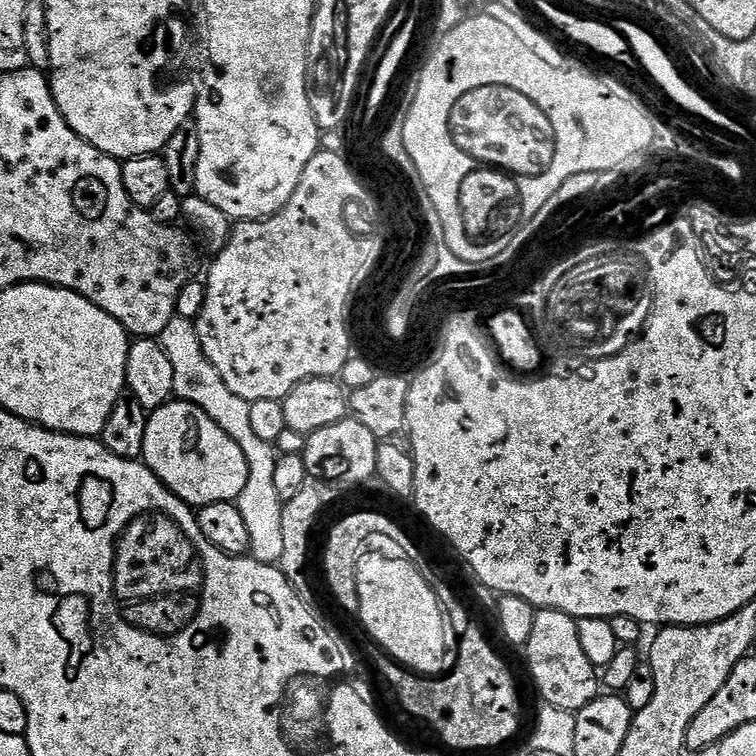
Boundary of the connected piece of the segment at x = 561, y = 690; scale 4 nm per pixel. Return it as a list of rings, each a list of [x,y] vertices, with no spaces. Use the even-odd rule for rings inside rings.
[[[539,609],[534,618],[534,630],[522,649],[522,655],[528,659],[528,672],[540,691],[541,701],[573,714],[581,712],[602,692],[597,669],[592,667],[590,658],[586,658],[586,653],[582,651],[576,621],[576,617],[562,610]]]

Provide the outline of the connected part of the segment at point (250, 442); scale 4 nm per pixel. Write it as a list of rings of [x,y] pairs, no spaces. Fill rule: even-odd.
[[[175,315],[172,321],[162,330],[158,337],[161,346],[166,350],[166,358],[170,358],[174,366],[174,396],[175,399],[184,400],[187,404],[198,406],[238,446],[242,446],[242,454],[246,454],[246,466],[248,477],[246,487],[235,503],[238,510],[242,510],[242,519],[246,522],[246,530],[250,534],[250,546],[248,552],[252,559],[263,564],[279,565],[282,558],[284,538],[282,538],[282,510],[284,501],[278,498],[278,490],[274,486],[274,466],[276,465],[277,451],[270,442],[262,442],[257,438],[254,429],[250,426],[250,404],[247,400],[238,398],[226,382],[222,382],[222,374],[214,370],[210,358],[202,350],[202,342],[198,338],[198,330],[195,323],[181,316]]]

